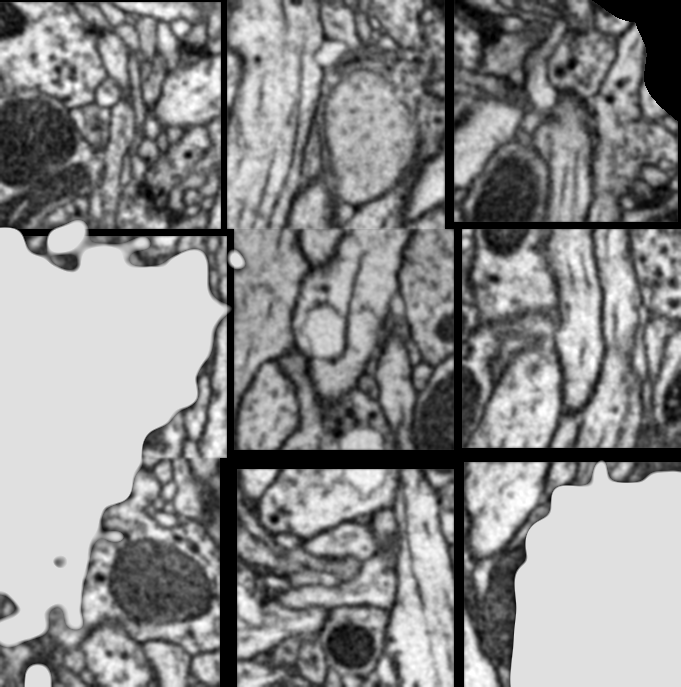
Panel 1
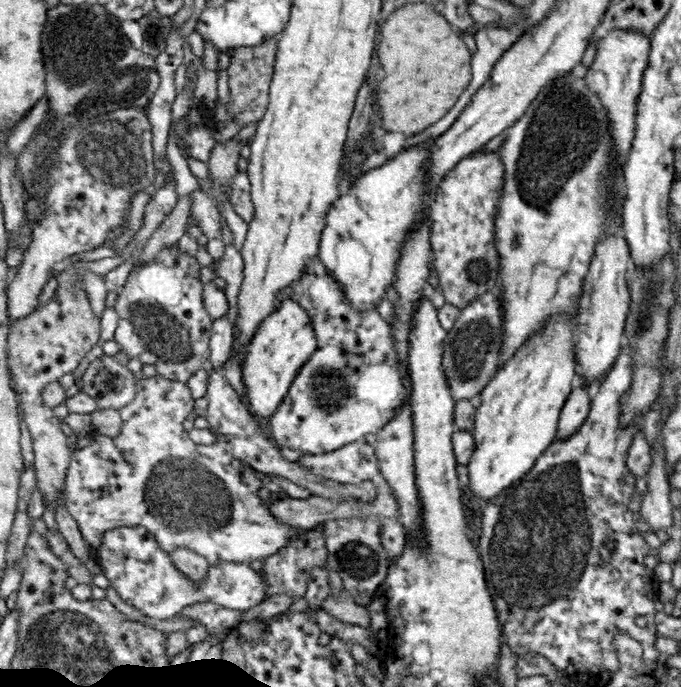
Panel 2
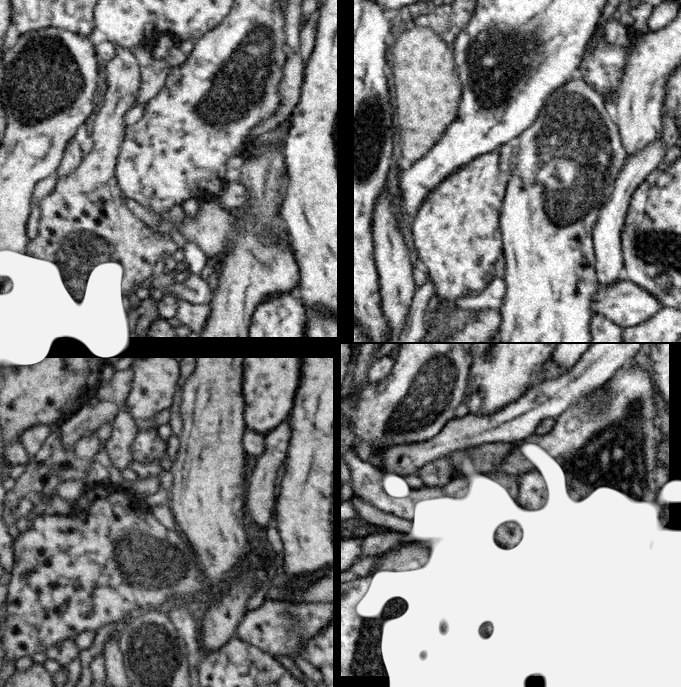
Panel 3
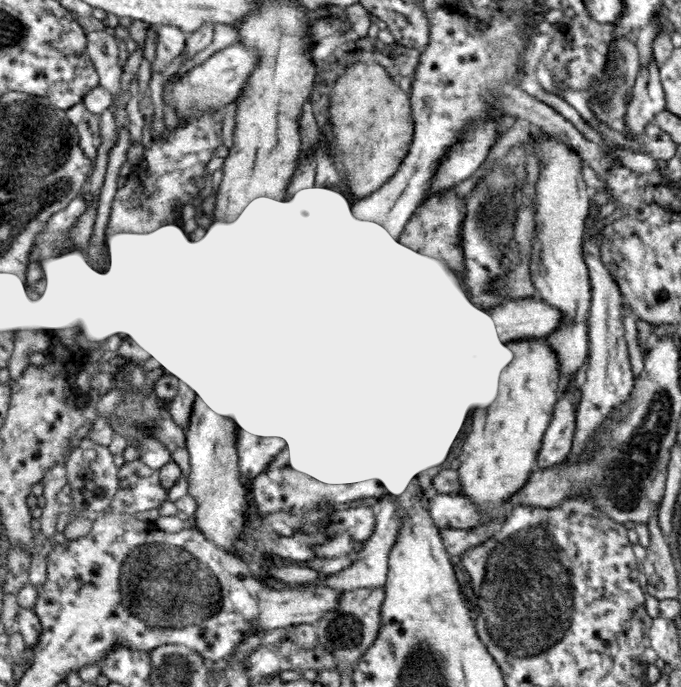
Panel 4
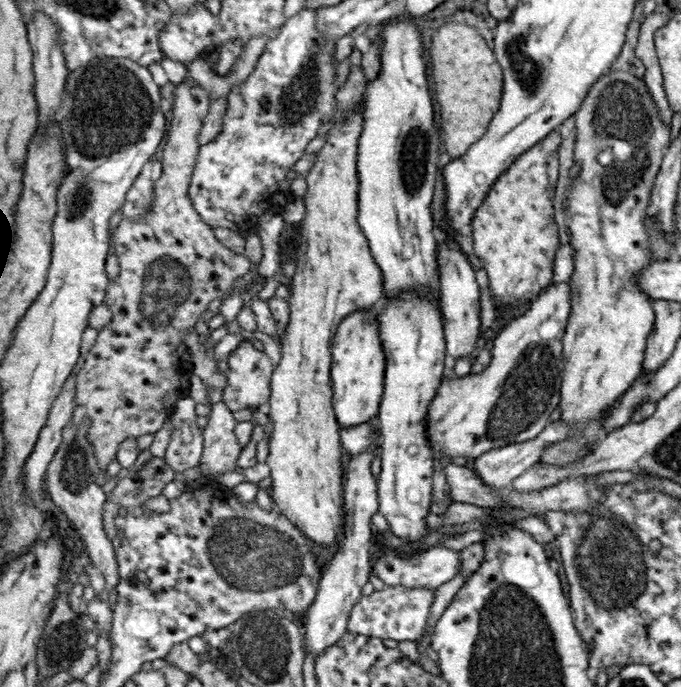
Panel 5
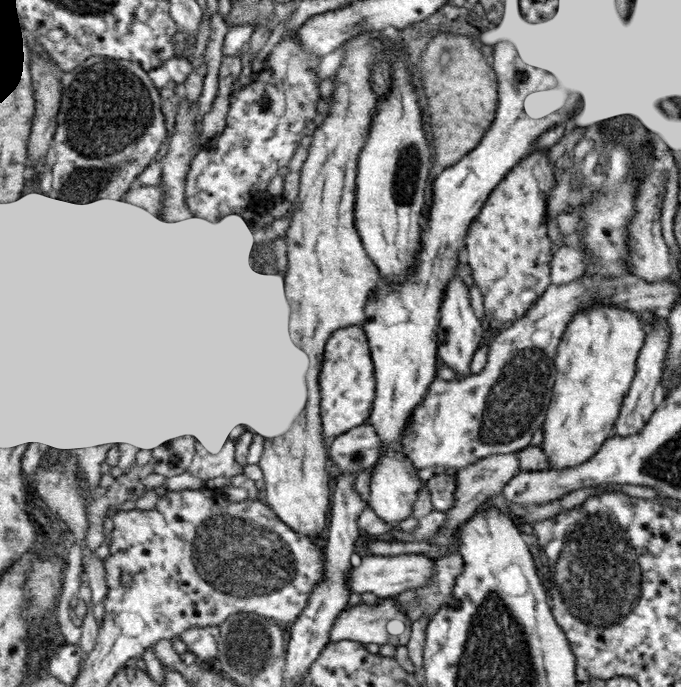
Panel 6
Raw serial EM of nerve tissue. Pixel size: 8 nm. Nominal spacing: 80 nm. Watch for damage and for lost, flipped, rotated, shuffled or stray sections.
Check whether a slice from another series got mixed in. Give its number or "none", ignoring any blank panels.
none

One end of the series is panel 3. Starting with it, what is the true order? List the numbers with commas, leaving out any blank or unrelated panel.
3, 5, 6, 4, 1, 2

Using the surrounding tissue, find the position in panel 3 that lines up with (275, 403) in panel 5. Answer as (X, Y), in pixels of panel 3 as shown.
(181, 409)

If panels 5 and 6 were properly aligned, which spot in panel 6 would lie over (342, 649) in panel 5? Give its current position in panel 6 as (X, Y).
(328, 653)

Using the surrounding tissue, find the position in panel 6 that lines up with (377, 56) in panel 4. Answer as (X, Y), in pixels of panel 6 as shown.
(460, 28)

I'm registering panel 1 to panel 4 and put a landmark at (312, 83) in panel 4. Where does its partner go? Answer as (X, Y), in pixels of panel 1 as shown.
(317, 86)

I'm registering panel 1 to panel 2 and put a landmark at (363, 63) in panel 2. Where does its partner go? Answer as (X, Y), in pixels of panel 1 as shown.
(306, 139)

